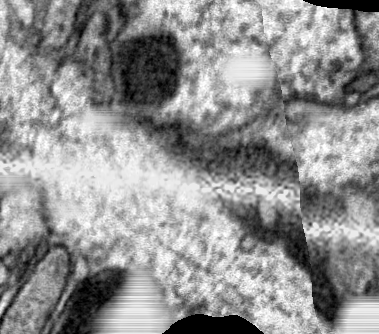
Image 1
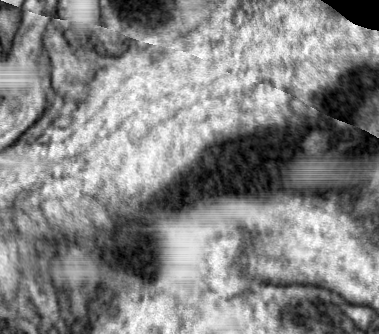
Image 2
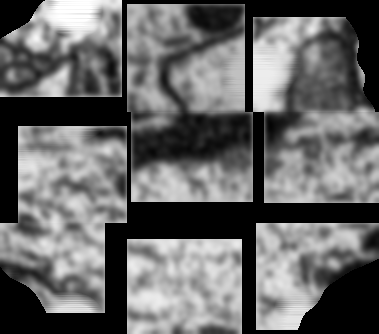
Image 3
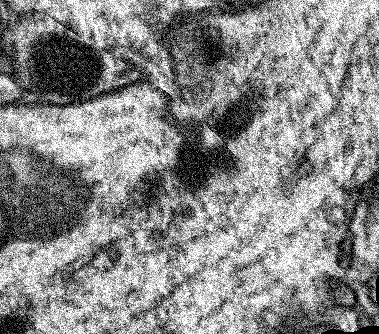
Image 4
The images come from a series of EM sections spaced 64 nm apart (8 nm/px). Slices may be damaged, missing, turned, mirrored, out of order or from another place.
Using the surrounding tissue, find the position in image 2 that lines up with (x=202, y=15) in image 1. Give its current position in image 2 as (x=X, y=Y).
(x=177, y=305)

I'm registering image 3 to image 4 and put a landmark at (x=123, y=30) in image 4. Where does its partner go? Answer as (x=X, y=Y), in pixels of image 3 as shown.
(x=143, y=36)

